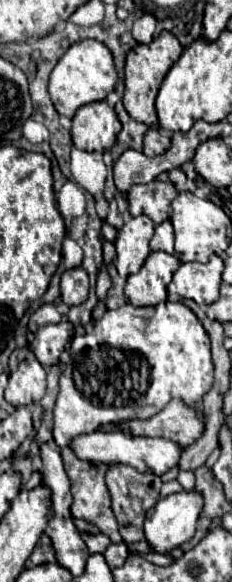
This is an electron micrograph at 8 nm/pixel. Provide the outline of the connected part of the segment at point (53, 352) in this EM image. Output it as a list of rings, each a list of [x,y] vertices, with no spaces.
[[[64,317],[56,325],[44,325],[36,333],[34,341],[34,355],[44,367],[52,367],[58,363],[60,353],[66,349],[72,337],[72,323]]]

